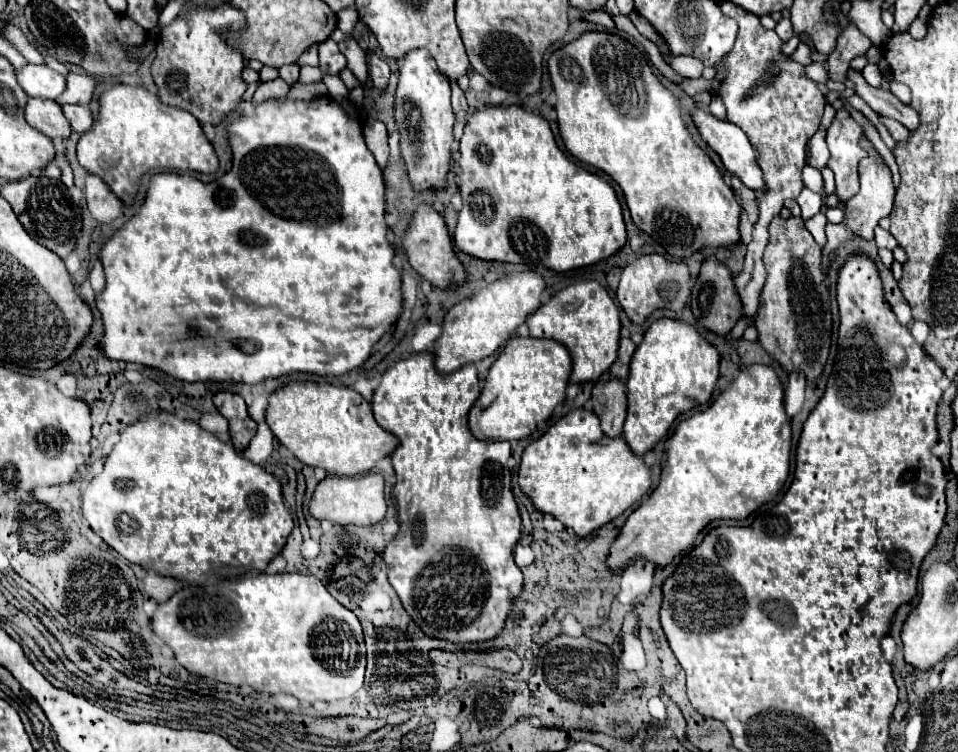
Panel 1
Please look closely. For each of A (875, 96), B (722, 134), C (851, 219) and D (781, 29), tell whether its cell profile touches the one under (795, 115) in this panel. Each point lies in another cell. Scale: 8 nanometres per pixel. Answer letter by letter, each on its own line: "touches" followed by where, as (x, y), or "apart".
A: apart
B: touches (754, 152)
C: apart
D: touches (778, 36)

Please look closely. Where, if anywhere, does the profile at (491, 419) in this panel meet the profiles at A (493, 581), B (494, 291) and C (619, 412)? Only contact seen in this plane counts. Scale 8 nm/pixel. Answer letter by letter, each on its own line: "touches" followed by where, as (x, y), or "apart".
A: touches (504, 440)
B: touches (507, 340)
C: apart

